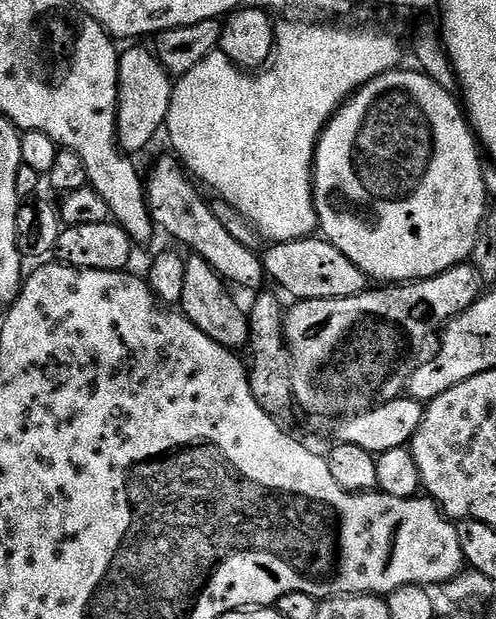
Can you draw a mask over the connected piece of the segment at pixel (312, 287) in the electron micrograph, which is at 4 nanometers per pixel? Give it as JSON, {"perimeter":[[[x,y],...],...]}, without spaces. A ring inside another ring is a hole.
{"perimeter":[[[303,237],[286,243],[274,241],[269,246],[260,255],[265,274],[270,283],[275,283],[275,288],[283,287],[291,295],[291,300],[343,299],[367,290],[367,275],[325,238]]]}

